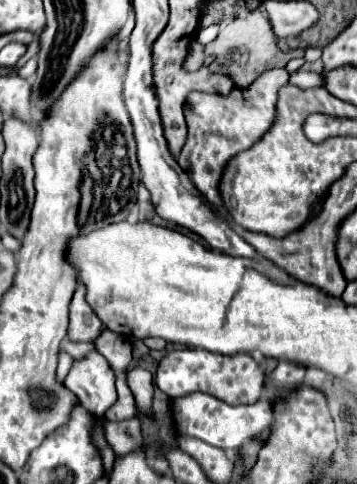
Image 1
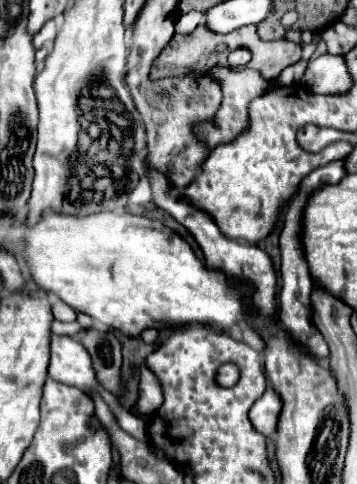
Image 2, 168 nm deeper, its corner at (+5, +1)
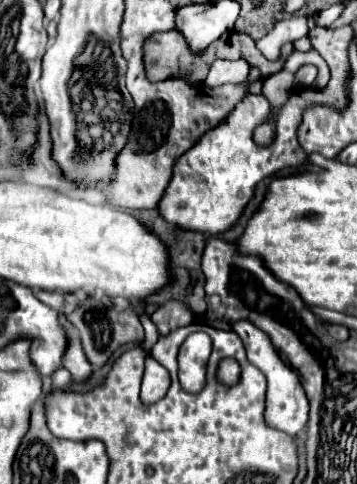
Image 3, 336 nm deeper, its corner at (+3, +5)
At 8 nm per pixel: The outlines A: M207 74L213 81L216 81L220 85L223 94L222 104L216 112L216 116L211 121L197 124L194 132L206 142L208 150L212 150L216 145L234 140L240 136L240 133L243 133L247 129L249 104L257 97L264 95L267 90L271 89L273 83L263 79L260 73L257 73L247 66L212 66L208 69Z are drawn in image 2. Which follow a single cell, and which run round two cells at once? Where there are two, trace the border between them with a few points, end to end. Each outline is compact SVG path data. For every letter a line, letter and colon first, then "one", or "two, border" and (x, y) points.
A: one

